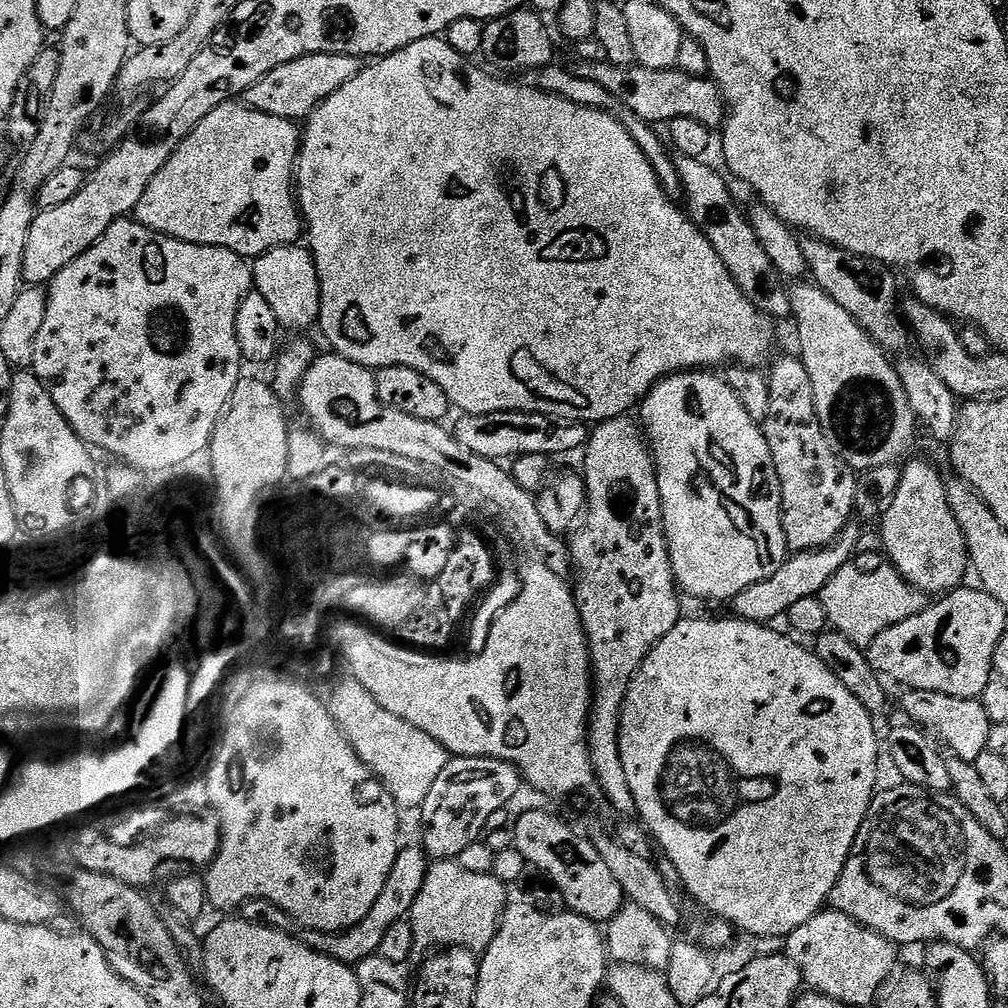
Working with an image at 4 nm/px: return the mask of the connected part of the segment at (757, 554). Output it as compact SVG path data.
M685 370L674 372L671 376L665 376L657 384L652 385L647 396L642 401L639 409L639 419L642 421L643 431L646 433L647 443L650 445L652 458L656 462L656 481L658 482L658 494L662 502L662 514L664 515L664 533L668 539L668 553L672 559L672 572L676 575L676 583L684 588L692 596L700 600L724 600L730 602L739 592L746 590L746 586L754 586L754 582L762 582L762 578L770 578L782 567L784 561L790 555L790 549L786 542L786 534L782 526L782 490L778 470L774 466L774 458L770 454L770 446L764 437L764 429L738 402L738 394L730 390L730 386L723 378L712 370Z

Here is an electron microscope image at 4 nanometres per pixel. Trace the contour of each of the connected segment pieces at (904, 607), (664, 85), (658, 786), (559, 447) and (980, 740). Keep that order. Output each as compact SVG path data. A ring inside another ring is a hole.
M854 562L842 566L842 570L838 570L838 574L834 574L834 578L830 578L830 582L826 582L826 586L820 591L819 599L822 606L825 607L828 624L835 631L846 634L846 638L850 638L850 642L854 642L854 646L865 650L872 645L874 638L878 638L878 634L882 634L882 630L890 630L890 626L898 626L898 622L906 622L906 618L914 618L914 614L918 614L930 603L926 593L921 588L915 588L897 568L885 566L873 570L871 574L866 574L866 570L858 570L858 566Z
M580 62L580 65L575 65L574 71L582 78L592 78L598 86L610 90L614 98L621 100L626 107L634 110L634 114L638 114L638 118L653 126L667 125L674 118L694 118L707 128L723 129L726 119L724 95L715 80L707 75L691 76L678 67L650 70L638 63L614 65L609 62Z
M727 618L728 620L688 620L681 619L679 624L674 626L674 630L670 630L670 634L666 634L666 638L662 638L653 648L648 651L646 658L640 663L639 670L634 674L634 678L630 682L630 686L626 690L626 698L622 706L622 718L620 719L620 749L622 750L622 767L626 770L626 778L630 782L630 794L634 794L634 802L636 803L636 812L645 828L648 829L653 841L664 851L663 855L674 866L679 883L684 883L684 888L705 908L708 912L713 912L717 921L725 924L731 924L733 929L749 932L752 936L780 936L786 938L794 930L798 930L798 926L802 926L802 922L810 922L810 918L814 918L829 903L834 886L838 882L838 878L842 874L842 870L846 866L848 857L852 855L852 847L854 846L854 838L858 838L858 830L862 826L862 822L868 813L868 807L873 796L878 791L876 785L876 763L880 760L880 748L882 752L882 744L876 741L876 724L873 713L866 710L866 706L862 706L862 702L858 702L858 698L854 698L854 694L850 694L850 690L846 690L846 686L842 682L838 682L838 674L834 674L834 670L830 670L830 666L826 666L826 662L822 662L822 658L816 656L815 651L811 647L803 648L796 640L791 640L788 636L783 636L780 632L775 632L775 627L767 624L755 624L749 620L739 618Z
M491 412L490 414L464 414L454 425L456 437L469 450L501 462L522 454L542 454L555 457L555 452L572 452L583 449L588 443L590 428L584 422L556 423L553 417L544 416L541 412Z
M908 690L900 704L913 725L927 730L957 760L974 762L978 754L988 751L993 722L979 699L967 700L950 694L938 694L926 690Z

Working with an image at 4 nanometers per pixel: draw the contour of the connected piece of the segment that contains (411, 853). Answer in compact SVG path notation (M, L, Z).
M401 847L394 866L386 878L386 886L382 886L382 894L378 894L378 902L374 902L374 906L370 906L370 914L366 914L366 918L362 918L362 922L358 922L353 928L344 928L341 932L321 932L313 935L311 937L313 940L310 940L311 947L315 948L317 952L323 952L324 955L349 966L360 964L362 958L377 955L386 930L390 930L390 926L394 926L394 922L405 919L411 913L414 902L422 890L422 882L426 882L429 863L430 857L423 847Z

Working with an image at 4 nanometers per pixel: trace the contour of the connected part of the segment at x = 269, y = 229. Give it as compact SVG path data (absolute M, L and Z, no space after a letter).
M246 102L218 106L194 126L166 166L154 174L154 182L146 186L146 194L142 194L134 218L139 224L175 240L218 246L245 258L261 256L280 244L297 243L302 236L302 217L294 177L301 143L302 132L297 121L260 112Z

